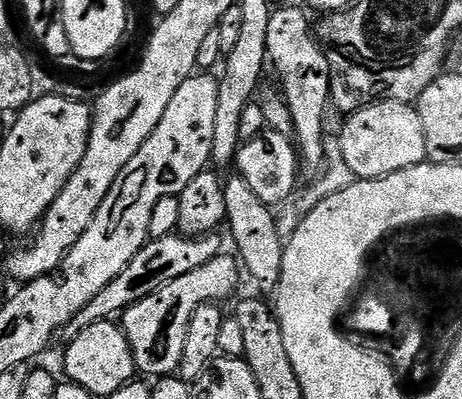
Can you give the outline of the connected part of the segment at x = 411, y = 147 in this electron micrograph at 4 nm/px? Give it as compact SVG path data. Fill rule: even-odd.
M382 99L351 113L345 120L348 121L338 134L338 141L357 180L380 180L428 160L422 118L418 118L412 104Z

